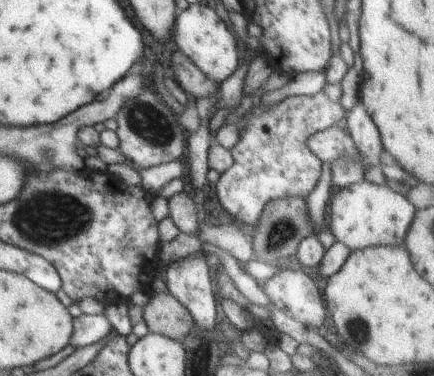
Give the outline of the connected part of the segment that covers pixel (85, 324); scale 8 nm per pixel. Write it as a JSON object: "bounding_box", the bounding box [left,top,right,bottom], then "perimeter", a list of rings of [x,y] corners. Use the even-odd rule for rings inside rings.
{"bounding_box":[69,314,113,347],"perimeter":[[[104,314],[99,316],[81,315],[72,318],[73,333],[69,344],[77,347],[87,347],[102,342],[113,330]]]}

